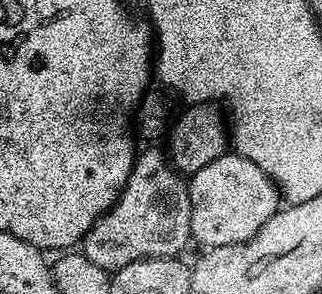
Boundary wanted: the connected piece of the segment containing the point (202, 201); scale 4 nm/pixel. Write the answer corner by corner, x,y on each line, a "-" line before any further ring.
227,151
220,159
208,163
208,167
200,167
189,178
190,198
192,199
192,227
190,228
191,238
195,242
199,241
202,247
224,247
225,245
235,245
244,243
272,219
272,215
280,208
280,190
275,181
256,163
238,156
233,151

